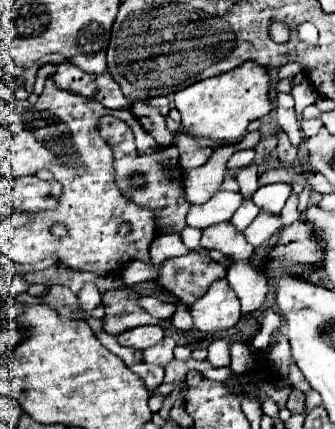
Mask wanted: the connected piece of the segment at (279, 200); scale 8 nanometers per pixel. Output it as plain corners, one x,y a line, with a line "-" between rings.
273,183
273,185
265,185
255,193
255,203
257,207
271,211
271,213
281,213
285,201
291,195
291,185
289,183

